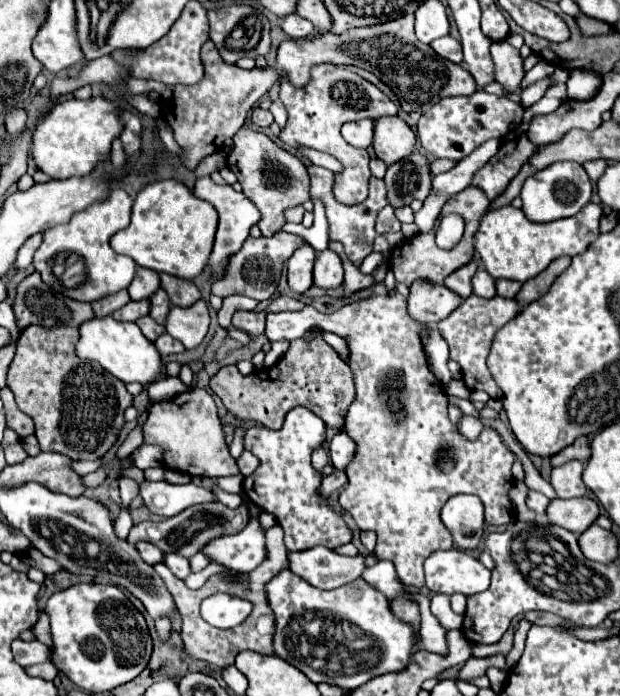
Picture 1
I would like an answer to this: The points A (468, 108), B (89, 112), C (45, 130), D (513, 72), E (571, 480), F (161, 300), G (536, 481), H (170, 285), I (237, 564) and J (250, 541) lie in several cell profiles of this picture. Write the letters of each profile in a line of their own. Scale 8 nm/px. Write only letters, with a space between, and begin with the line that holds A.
A
B C
D
E
F
G
H
I J

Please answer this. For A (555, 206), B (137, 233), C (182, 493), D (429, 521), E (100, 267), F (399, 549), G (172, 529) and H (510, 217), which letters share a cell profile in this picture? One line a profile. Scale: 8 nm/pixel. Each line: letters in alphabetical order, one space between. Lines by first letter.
A
B
C
D F
E
G
H

